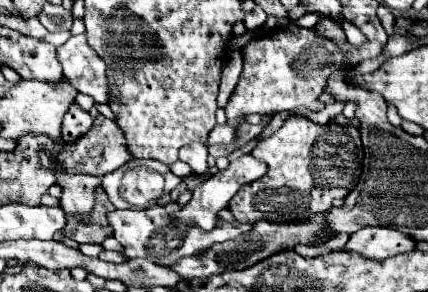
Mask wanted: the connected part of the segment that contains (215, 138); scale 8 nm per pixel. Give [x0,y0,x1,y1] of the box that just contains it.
[208,125,236,145]

